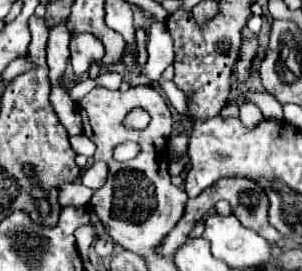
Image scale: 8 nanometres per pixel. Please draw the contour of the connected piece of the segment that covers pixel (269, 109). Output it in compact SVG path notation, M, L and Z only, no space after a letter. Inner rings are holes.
M245 93L245 97L261 109L265 119L283 121L283 107L269 93Z

